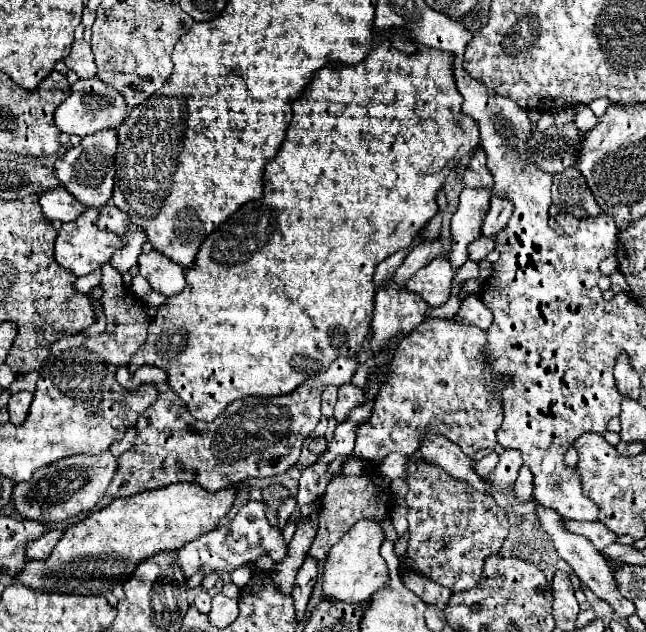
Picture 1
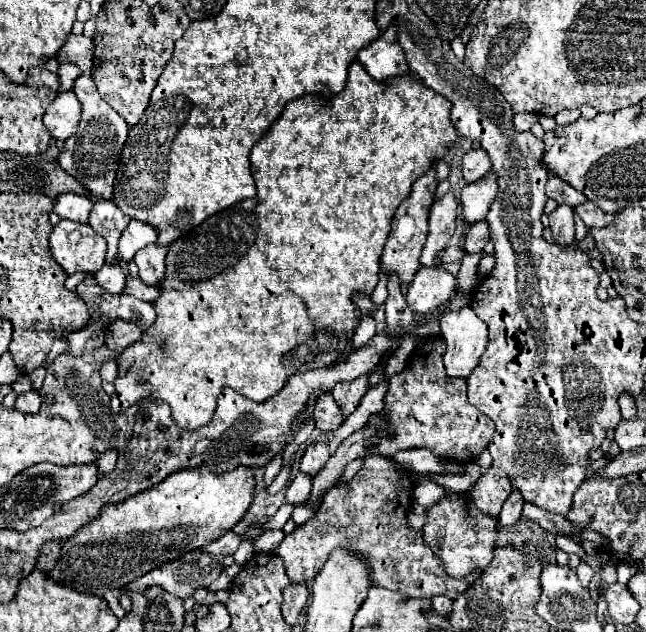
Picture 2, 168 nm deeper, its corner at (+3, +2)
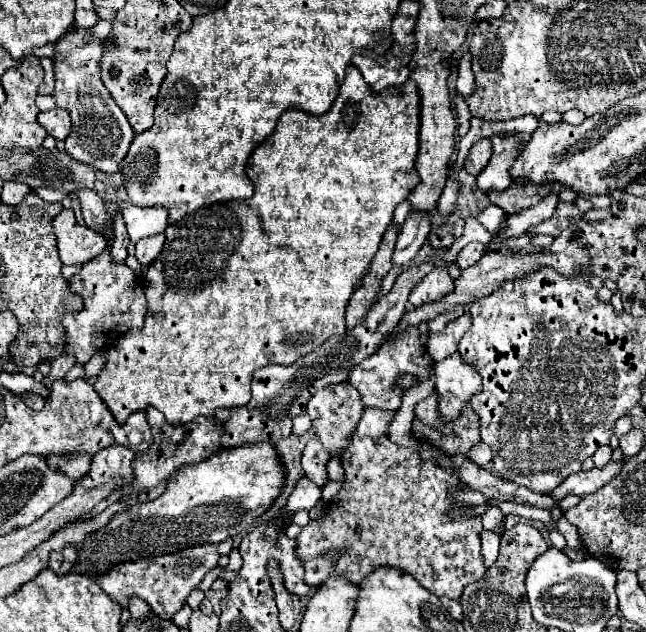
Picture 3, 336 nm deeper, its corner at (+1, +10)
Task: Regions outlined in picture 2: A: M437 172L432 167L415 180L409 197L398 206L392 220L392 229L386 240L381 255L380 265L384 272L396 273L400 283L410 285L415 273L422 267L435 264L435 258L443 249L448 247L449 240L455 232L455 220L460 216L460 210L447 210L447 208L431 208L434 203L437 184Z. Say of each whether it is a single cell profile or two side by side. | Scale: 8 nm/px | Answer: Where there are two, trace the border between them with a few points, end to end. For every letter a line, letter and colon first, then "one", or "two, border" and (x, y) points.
A: two, border (430, 207), (428, 231), (419, 257), (419, 263), (422, 266)

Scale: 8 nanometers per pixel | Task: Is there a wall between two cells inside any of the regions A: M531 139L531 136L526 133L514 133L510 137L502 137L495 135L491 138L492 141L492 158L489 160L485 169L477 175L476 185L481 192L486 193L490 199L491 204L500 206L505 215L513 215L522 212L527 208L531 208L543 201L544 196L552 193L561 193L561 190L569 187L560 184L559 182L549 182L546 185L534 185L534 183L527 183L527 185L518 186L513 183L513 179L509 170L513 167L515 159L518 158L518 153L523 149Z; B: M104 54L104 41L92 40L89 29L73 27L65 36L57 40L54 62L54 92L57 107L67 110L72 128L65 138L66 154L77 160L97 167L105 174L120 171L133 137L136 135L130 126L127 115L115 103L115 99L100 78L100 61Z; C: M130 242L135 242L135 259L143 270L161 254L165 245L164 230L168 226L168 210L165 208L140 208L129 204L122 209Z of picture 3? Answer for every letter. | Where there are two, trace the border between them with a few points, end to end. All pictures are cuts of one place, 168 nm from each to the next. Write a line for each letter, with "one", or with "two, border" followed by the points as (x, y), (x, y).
A: two, border (512, 181), (505, 189), (491, 190), (486, 193)
B: one
C: two, border (163, 233), (142, 237), (136, 243)

